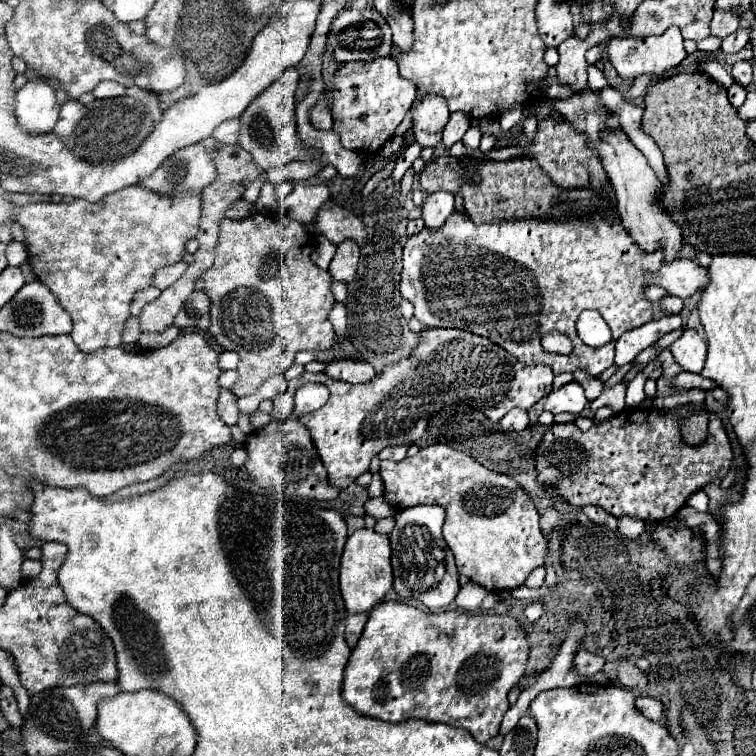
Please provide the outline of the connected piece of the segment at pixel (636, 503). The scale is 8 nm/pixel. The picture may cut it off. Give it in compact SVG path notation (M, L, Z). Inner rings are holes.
M688 407L680 409L680 415L662 413L656 409L626 409L614 415L608 421L594 423L588 431L580 431L574 423L566 425L552 425L548 427L540 447L538 447L538 477L544 485L556 485L560 497L566 499L570 505L584 507L584 505L600 505L614 517L634 517L642 521L668 521L676 517L688 497L700 491L708 481L714 477L724 477L732 463L732 447L728 435L722 427L722 421L716 413L708 413L708 439L700 447L684 445L680 439L678 421L686 417Z

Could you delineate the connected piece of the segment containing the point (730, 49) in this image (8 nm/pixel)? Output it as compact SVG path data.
M738 29L738 31L734 31L732 35L728 35L724 41L722 41L722 51L724 53L738 53L744 45L748 43L748 33L746 31L742 31L742 29Z

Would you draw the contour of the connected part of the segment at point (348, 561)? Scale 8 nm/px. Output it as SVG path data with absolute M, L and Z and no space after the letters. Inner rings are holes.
M372 529L354 531L344 547L340 565L340 591L348 613L370 611L378 605L384 595L392 589L392 565L390 565L390 543L388 535L380 535Z

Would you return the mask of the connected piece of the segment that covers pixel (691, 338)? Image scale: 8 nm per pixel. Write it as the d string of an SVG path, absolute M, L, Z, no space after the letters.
M686 329L684 335L672 343L670 347L674 361L684 369L692 373L700 373L706 359L706 341L694 331Z

